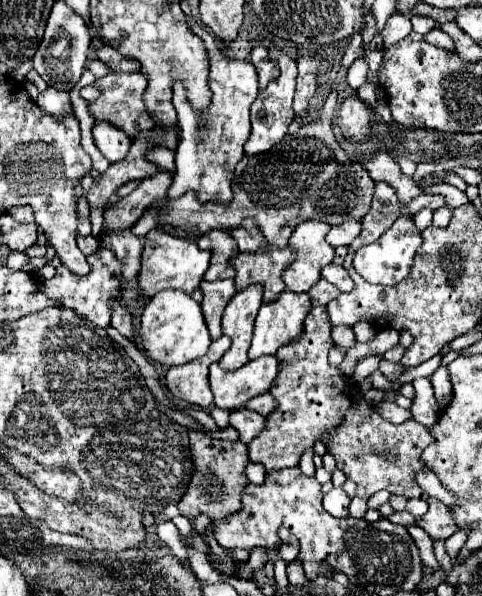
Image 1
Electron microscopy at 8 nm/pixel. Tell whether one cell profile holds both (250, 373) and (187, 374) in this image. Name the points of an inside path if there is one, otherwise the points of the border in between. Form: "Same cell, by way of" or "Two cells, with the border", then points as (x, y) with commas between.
Two cells, with the border (213, 406), (213, 393), (210, 389), (208, 373), (209, 368), (215, 362), (219, 362)

